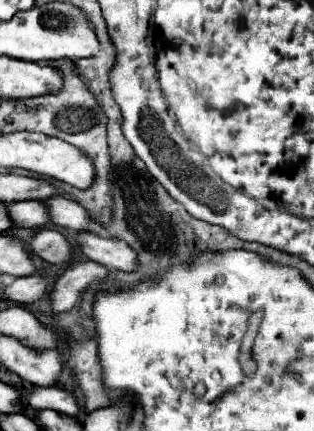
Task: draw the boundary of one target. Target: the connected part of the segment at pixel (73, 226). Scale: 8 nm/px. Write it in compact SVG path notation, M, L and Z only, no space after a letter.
M60 194L50 196L44 204L48 208L52 224L56 224L56 226L64 226L74 232L82 232L82 230L88 230L88 226L92 222L90 214L82 206L78 206L78 202L68 200Z

